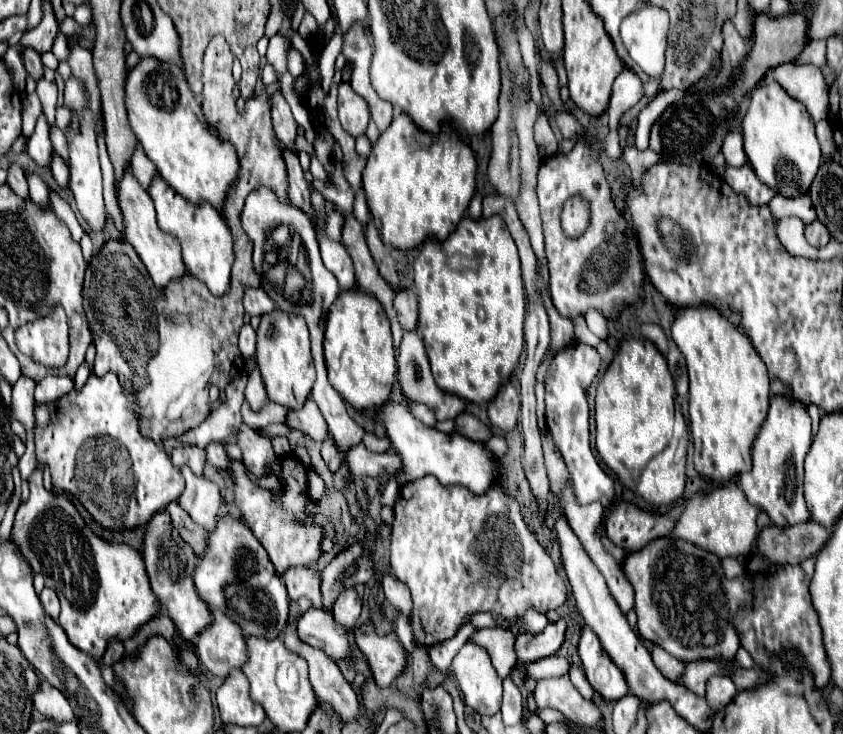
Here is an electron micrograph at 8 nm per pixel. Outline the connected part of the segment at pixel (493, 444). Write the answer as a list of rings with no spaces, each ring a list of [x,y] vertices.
[[[493,436],[489,441],[484,443],[494,456],[498,459],[502,458],[507,451],[507,442],[504,437]]]

